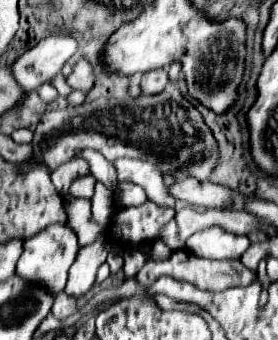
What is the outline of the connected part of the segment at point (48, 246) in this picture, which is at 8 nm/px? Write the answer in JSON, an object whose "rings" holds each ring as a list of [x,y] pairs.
{"rings":[[[53,224],[41,230],[41,234],[35,234],[33,238],[23,242],[23,254],[17,264],[17,276],[29,280],[29,282],[43,282],[53,294],[61,292],[67,282],[69,266],[73,264],[75,256],[79,252],[77,234],[69,224]]]}

